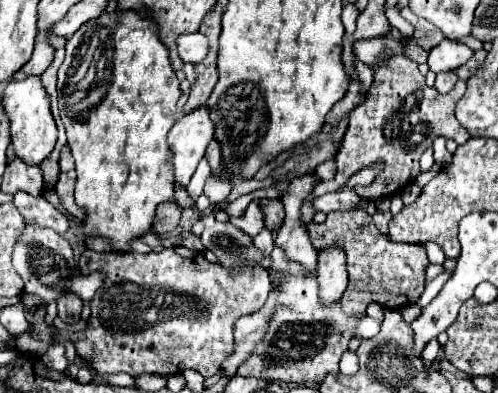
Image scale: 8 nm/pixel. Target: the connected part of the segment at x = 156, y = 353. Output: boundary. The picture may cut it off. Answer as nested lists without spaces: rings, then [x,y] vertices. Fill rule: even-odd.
[[[169,247],[159,253],[135,253],[135,251],[103,251],[97,253],[93,249],[85,249],[79,257],[79,269],[83,273],[103,271],[107,273],[107,281],[103,289],[91,301],[91,317],[87,331],[75,333],[72,336],[67,331],[57,331],[55,327],[45,323],[45,310],[37,307],[29,311],[29,335],[33,339],[41,339],[49,345],[65,345],[72,341],[79,357],[91,357],[91,349],[95,349],[95,371],[99,373],[129,373],[129,375],[175,375],[185,369],[195,369],[203,377],[211,377],[221,369],[221,363],[233,353],[235,349],[235,323],[243,315],[251,315],[259,311],[267,295],[271,291],[269,273],[261,267],[255,271],[245,269],[243,273],[229,275],[219,263],[209,263],[203,253],[189,251],[185,247]]]

